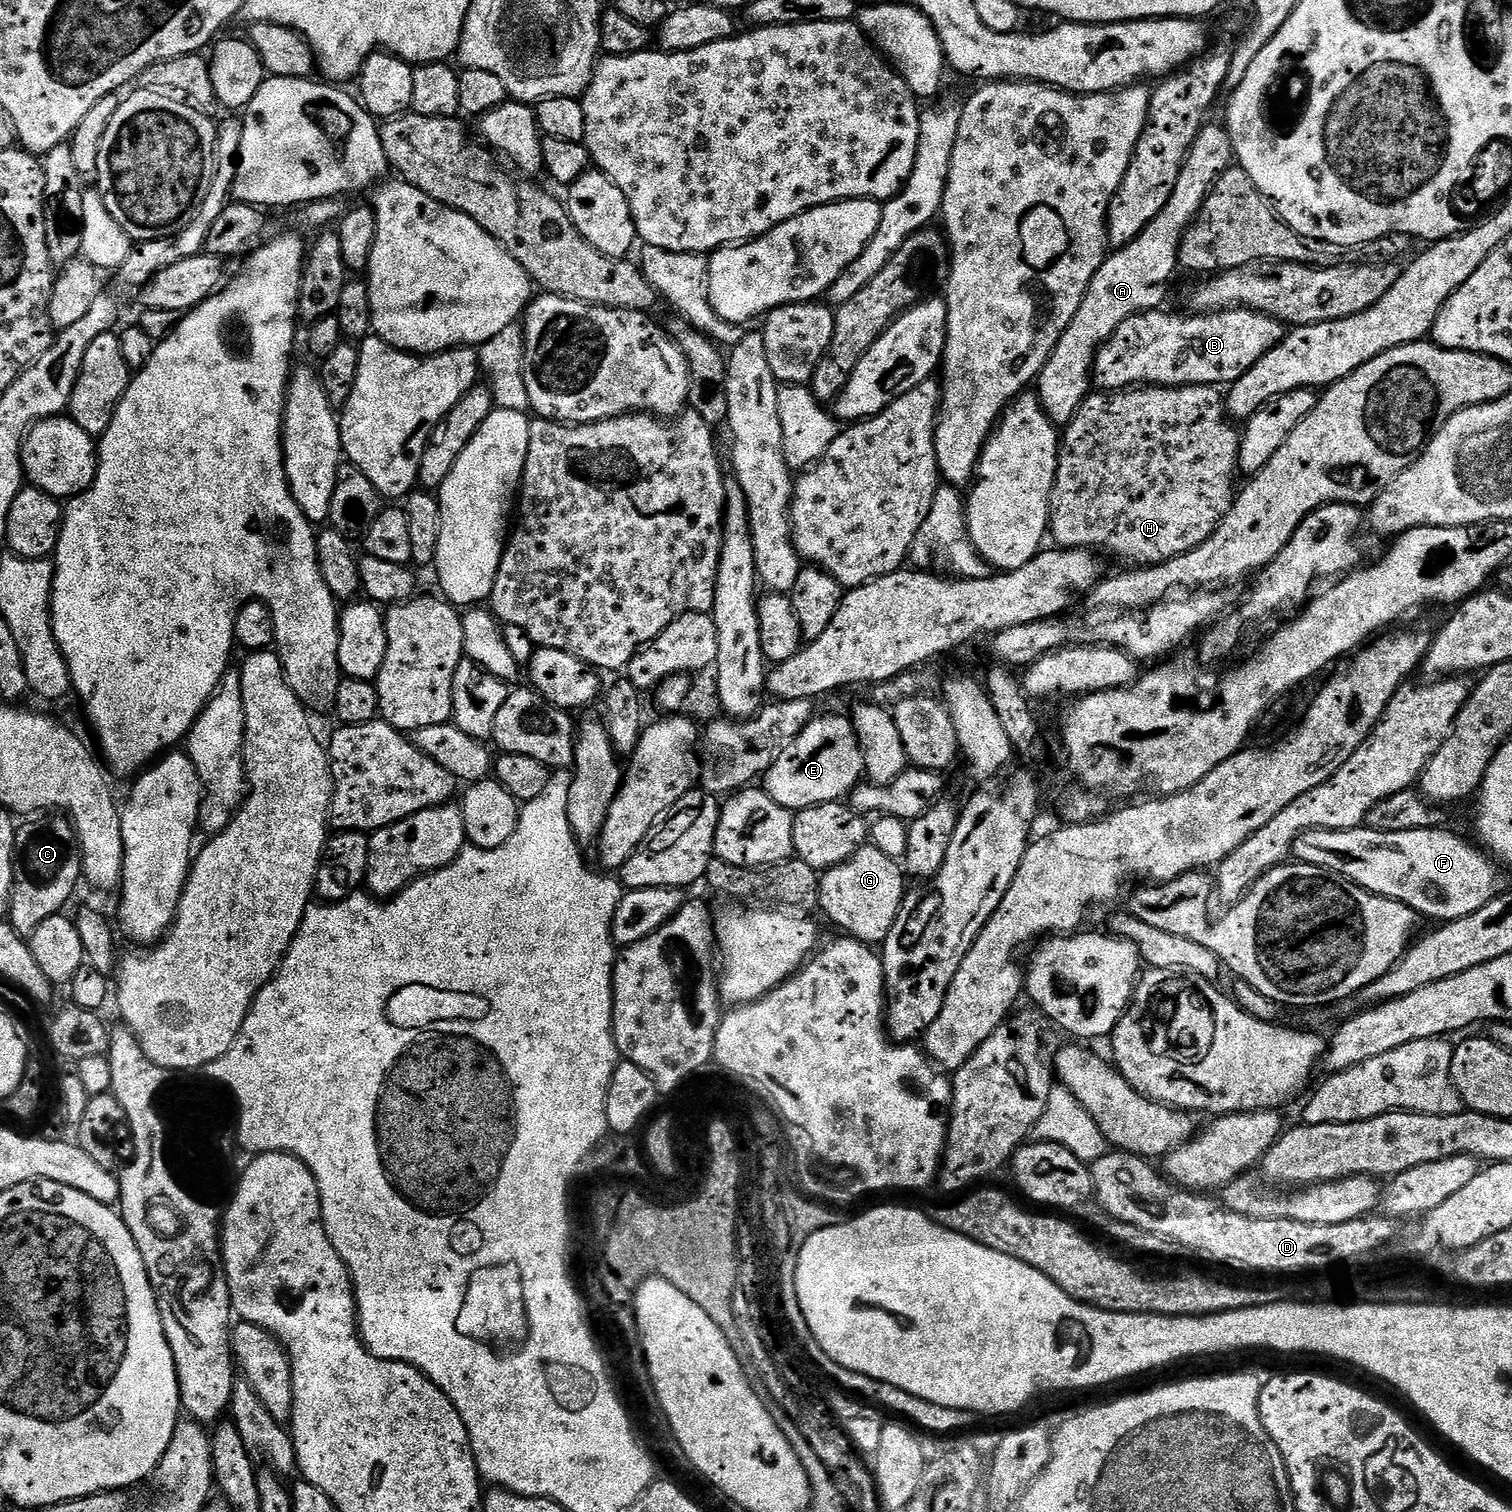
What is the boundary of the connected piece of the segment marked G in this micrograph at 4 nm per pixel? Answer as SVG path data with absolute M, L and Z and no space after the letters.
M871 842L865 843L863 848L858 849L850 858L846 858L838 866L823 869L820 876L820 898L818 901L819 911L824 911L824 916L832 924L841 928L841 933L847 934L853 940L869 946L883 945L888 936L890 926L898 918L900 903L906 895L906 873L895 859L888 857L882 850L875 847Z

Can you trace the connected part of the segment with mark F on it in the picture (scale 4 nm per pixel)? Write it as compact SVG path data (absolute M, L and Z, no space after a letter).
M1365 826L1344 831L1310 829L1293 842L1291 855L1301 864L1325 868L1346 880L1352 880L1359 888L1368 892L1402 902L1413 908L1421 917L1429 916L1430 919L1436 920L1432 922L1447 922L1462 918L1466 914L1474 914L1482 906L1486 906L1486 902L1490 902L1502 888L1500 876L1496 873L1497 865L1471 839L1463 840L1462 837L1447 831L1450 830L1444 826L1402 830L1400 833L1379 832Z

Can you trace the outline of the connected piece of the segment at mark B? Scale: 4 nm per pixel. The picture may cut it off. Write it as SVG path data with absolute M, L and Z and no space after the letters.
M1228 308L1225 312L1205 312L1179 316L1176 312L1153 310L1139 312L1137 316L1126 318L1109 340L1096 350L1096 362L1092 365L1094 384L1100 390L1123 390L1137 386L1159 386L1161 388L1182 388L1185 384L1211 384L1230 386L1258 358L1262 358L1275 344L1281 344L1286 328L1264 312L1252 308Z

